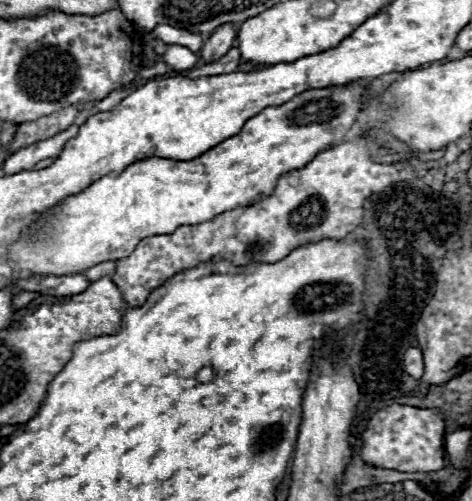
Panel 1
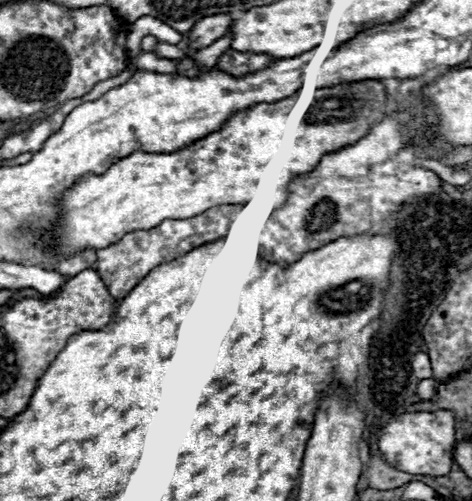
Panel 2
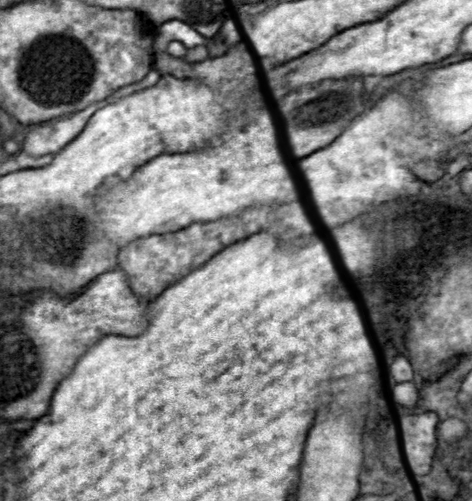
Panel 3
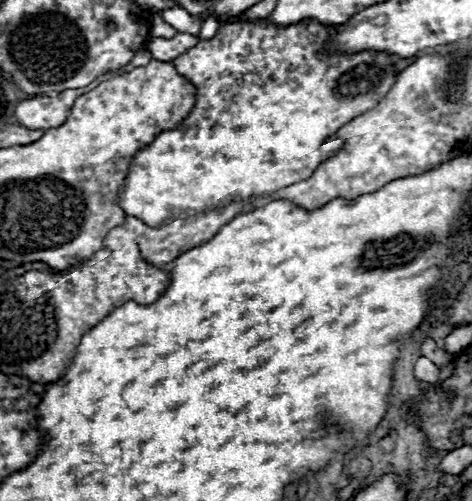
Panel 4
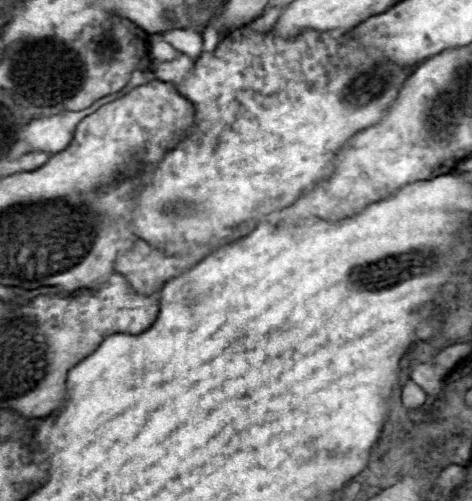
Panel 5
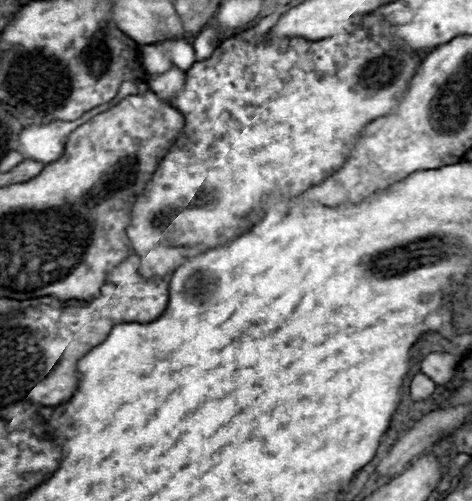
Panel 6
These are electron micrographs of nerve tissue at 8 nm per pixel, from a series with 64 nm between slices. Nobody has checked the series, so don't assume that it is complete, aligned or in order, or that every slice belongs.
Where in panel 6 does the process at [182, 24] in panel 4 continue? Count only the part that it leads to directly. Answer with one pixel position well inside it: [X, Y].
[183, 55]

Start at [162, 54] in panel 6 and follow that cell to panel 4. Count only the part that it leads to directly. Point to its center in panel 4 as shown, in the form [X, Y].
[159, 29]

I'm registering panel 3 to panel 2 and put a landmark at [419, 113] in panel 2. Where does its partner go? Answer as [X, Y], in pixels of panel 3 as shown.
[393, 110]

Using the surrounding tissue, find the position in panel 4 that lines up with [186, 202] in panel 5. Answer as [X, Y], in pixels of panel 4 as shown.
[181, 183]

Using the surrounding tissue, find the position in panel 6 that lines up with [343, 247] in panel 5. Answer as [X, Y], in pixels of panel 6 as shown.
[352, 236]

